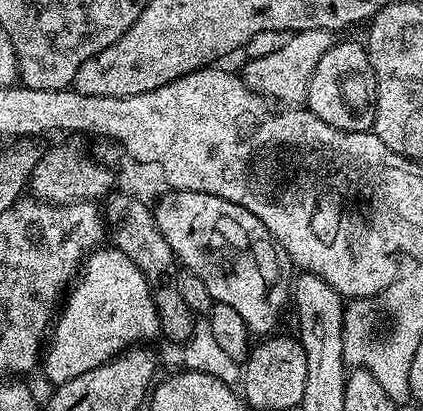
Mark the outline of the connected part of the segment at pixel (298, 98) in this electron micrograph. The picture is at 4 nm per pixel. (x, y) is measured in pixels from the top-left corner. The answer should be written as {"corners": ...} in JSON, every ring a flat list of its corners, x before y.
{"corners":[[307,30,290,35,287,46,275,54,267,54,267,58,255,58,246,63,243,79,251,91,264,96,266,101,278,100,281,106,301,106,309,95,309,83,315,74,315,66,319,66,319,58,327,54,327,50,335,43,334,33,323,30]]}

